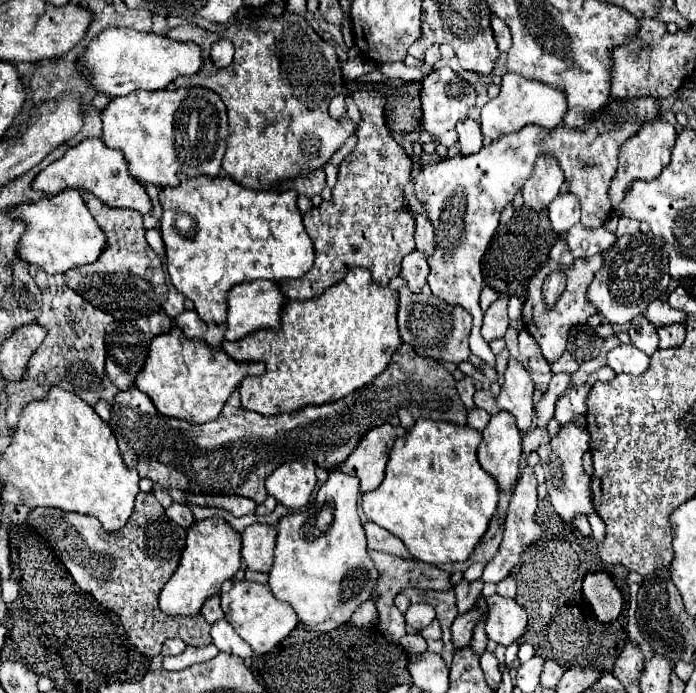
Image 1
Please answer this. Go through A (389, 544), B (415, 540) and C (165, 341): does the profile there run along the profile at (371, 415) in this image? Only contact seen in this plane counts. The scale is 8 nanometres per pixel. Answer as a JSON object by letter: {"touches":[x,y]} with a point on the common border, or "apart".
{"A":"apart","B":{"touches":[437,419]},"C":{"touches":[177,417]}}

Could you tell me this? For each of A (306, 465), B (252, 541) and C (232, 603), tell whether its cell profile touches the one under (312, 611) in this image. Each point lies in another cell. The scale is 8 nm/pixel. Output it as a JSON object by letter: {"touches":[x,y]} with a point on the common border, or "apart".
{"A":{"touches":[299,510]},"B":{"touches":[274,548]},"C":{"touches":[283,601]}}

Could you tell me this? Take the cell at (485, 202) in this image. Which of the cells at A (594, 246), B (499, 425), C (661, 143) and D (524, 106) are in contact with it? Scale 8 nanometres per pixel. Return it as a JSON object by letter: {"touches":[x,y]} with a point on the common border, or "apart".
{"A":{"touches":[590,227]},"B":"apart","C":{"touches":[617,160]},"D":{"touches":[527,125]}}

